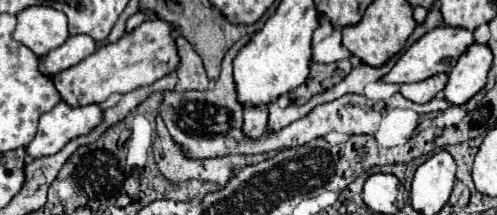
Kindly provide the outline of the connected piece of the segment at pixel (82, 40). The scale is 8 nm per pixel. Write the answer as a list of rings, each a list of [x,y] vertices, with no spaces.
[[[85,34],[69,36],[63,46],[51,50],[49,54],[45,54],[39,60],[39,70],[41,70],[41,74],[53,78],[61,70],[67,70],[67,68],[79,64],[83,58],[91,56],[95,50],[97,50],[97,44],[89,36],[85,36]]]

